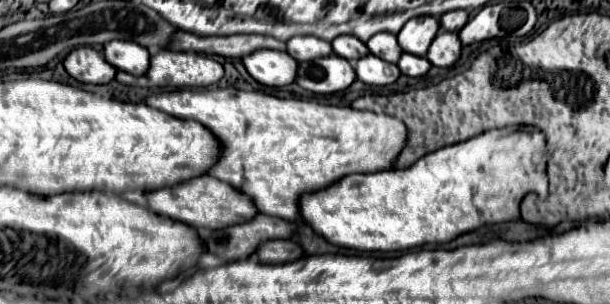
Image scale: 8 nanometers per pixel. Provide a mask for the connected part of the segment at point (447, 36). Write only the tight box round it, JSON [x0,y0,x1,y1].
[426,30,462,68]

